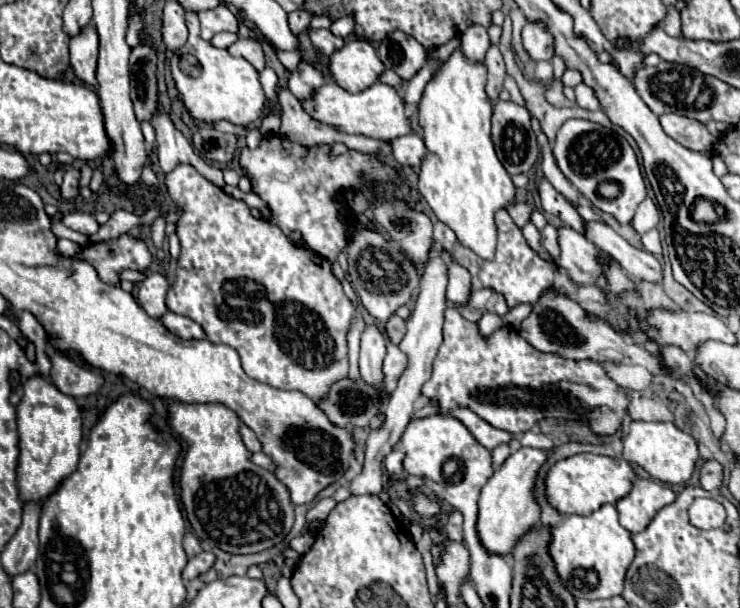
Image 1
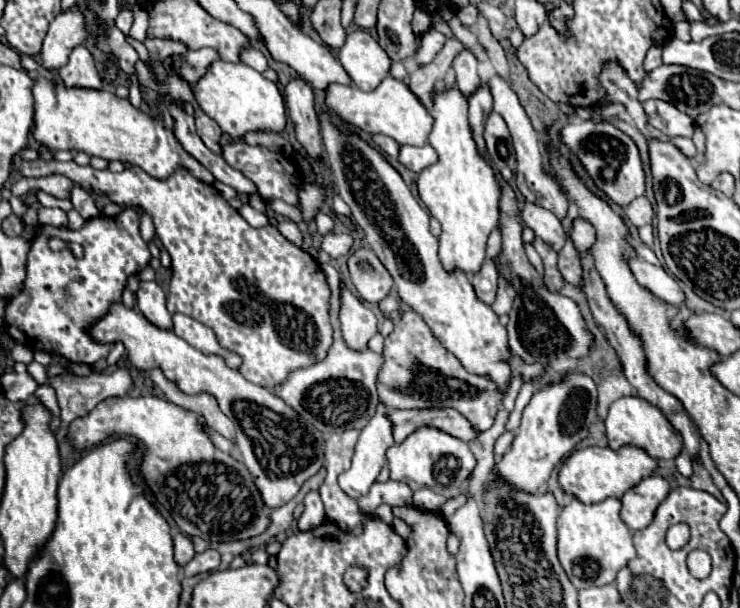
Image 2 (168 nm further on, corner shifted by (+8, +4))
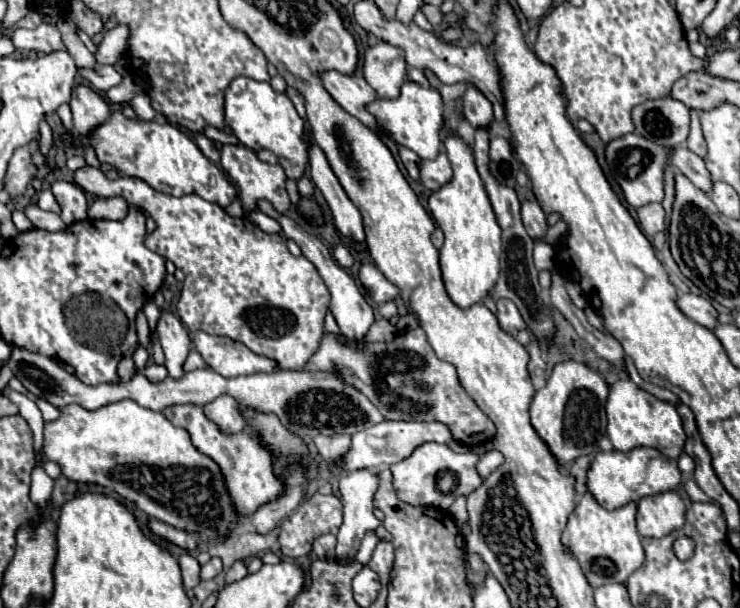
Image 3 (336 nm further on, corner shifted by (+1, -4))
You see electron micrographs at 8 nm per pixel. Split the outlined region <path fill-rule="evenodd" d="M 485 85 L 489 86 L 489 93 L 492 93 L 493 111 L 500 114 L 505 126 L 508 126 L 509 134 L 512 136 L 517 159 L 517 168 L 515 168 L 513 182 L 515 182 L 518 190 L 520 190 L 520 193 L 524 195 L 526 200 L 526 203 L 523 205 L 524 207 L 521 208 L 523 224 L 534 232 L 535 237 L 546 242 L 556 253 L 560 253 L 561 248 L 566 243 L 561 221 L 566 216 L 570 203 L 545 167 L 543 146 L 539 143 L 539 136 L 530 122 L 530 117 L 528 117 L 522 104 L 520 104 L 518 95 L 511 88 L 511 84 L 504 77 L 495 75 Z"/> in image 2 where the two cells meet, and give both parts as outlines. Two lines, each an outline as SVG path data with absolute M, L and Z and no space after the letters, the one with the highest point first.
M499 75L492 76L485 85L489 86L489 93L492 93L493 111L500 114L505 126L508 126L509 134L512 136L517 159L517 168L515 168L513 182L515 182L520 193L524 195L525 202L531 202L531 204L536 204L546 210L550 210L550 212L554 213L562 221L562 218L566 216L570 203L565 198L560 186L557 185L557 182L553 181L553 177L549 175L545 167L542 151L543 146L539 143L539 136L530 122L530 117L528 117L522 104L520 104L518 95L511 88L511 84Z
M526 202L521 208L521 219L525 227L534 232L535 237L546 242L556 253L565 246L565 233L557 216L536 204Z

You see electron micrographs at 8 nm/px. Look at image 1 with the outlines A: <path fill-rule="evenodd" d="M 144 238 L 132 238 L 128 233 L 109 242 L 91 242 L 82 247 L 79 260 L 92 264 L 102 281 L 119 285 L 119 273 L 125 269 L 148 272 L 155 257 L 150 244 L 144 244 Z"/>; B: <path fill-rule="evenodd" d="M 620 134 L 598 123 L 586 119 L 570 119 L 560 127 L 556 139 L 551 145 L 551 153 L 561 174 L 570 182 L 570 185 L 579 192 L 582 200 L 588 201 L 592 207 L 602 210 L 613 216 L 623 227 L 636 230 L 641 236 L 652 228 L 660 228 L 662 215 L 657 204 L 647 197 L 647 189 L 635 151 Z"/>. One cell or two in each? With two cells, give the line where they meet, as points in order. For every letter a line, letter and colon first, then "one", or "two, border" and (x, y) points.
A: one
B: two, border (647, 197), (636, 207), (630, 220), (630, 226)

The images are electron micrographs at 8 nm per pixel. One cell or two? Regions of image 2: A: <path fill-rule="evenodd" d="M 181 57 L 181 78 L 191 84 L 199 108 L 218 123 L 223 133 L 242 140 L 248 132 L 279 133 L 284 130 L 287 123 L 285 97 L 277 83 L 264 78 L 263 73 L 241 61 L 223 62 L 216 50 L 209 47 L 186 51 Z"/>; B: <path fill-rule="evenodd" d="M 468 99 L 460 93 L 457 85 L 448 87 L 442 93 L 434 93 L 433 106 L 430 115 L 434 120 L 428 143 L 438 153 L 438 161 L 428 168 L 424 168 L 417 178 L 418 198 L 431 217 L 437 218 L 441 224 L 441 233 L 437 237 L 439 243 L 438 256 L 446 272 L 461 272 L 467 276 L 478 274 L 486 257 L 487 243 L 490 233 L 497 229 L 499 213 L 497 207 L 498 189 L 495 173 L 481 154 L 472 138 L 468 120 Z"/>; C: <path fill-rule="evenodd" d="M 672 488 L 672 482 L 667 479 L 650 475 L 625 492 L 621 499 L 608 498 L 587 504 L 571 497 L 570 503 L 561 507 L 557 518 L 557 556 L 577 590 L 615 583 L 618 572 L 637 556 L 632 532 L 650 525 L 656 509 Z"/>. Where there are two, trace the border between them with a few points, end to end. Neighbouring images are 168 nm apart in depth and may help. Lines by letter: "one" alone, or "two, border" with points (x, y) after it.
A: two, border (218, 59), (205, 72), (191, 85)
B: one
C: two, border (621, 499), (621, 519), (632, 531)

